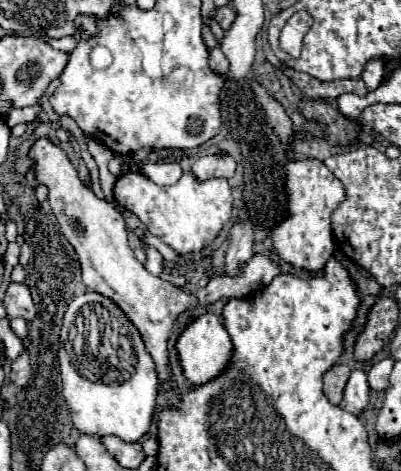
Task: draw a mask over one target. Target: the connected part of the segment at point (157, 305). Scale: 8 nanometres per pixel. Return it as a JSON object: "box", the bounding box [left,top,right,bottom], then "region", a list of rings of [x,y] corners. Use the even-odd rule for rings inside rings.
{"box":[30,140,280,390],"region":[[[38,140],[30,150],[30,156],[36,162],[36,180],[40,184],[46,184],[50,190],[48,200],[54,216],[58,218],[60,230],[78,254],[84,284],[90,290],[100,292],[102,296],[118,304],[120,310],[128,316],[128,320],[138,328],[148,354],[156,362],[156,372],[164,390],[172,390],[168,338],[172,334],[172,328],[178,322],[178,316],[184,314],[186,310],[198,308],[200,304],[208,306],[220,298],[240,298],[240,296],[254,294],[262,286],[268,286],[274,280],[274,276],[280,274],[278,266],[272,260],[256,254],[236,278],[222,274],[212,278],[206,288],[188,294],[172,286],[170,282],[156,278],[136,260],[136,256],[132,254],[132,248],[128,246],[122,214],[116,210],[114,204],[110,204],[108,200],[96,198],[94,192],[80,182],[74,166],[56,144],[52,144],[50,140]]]}

